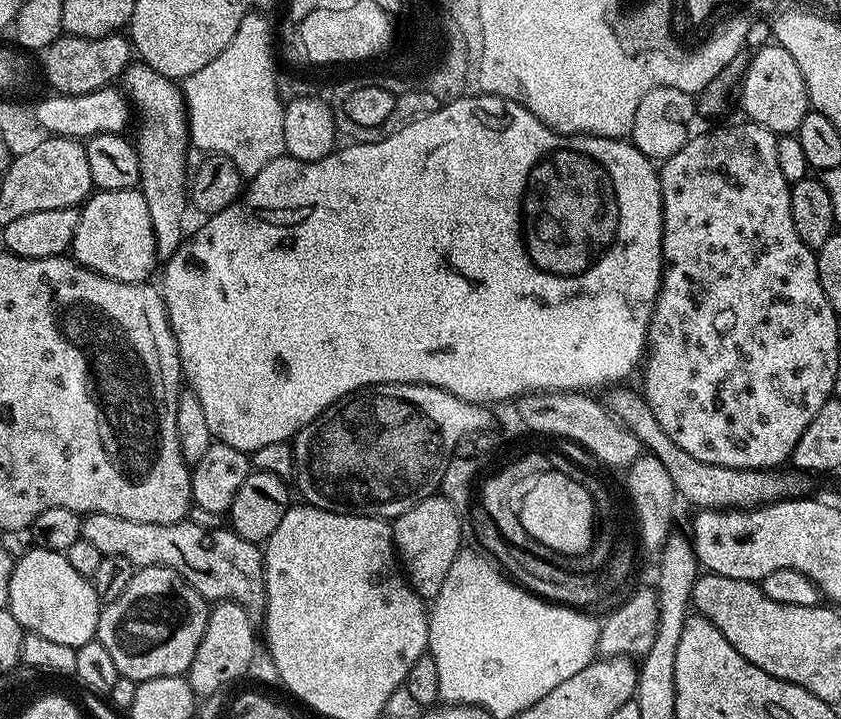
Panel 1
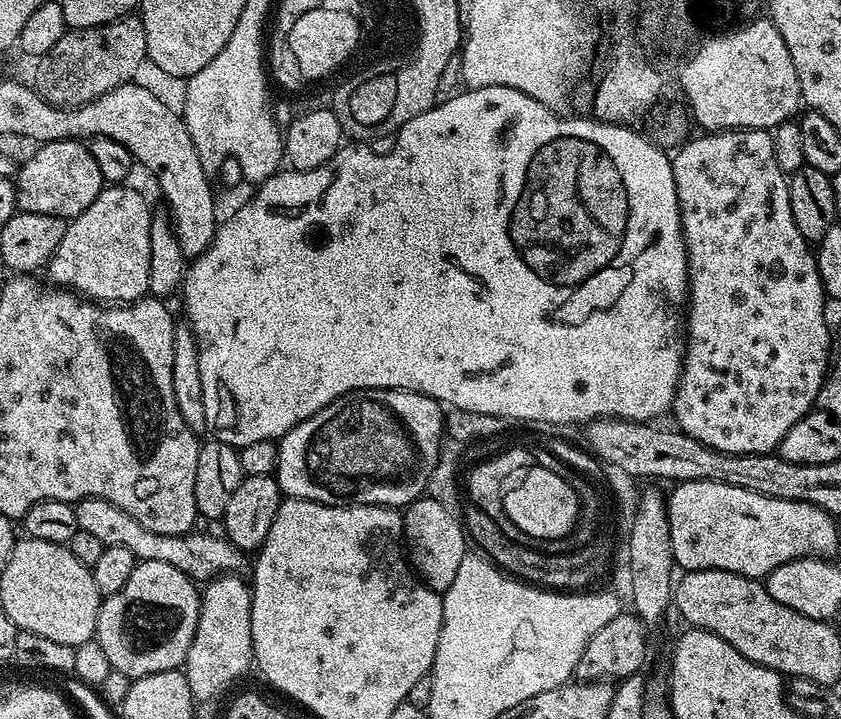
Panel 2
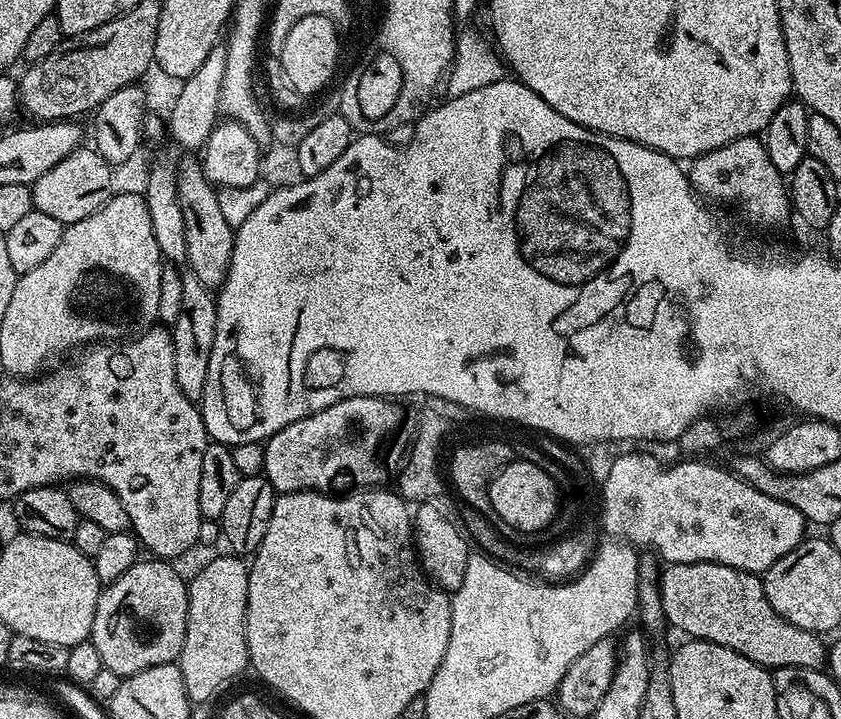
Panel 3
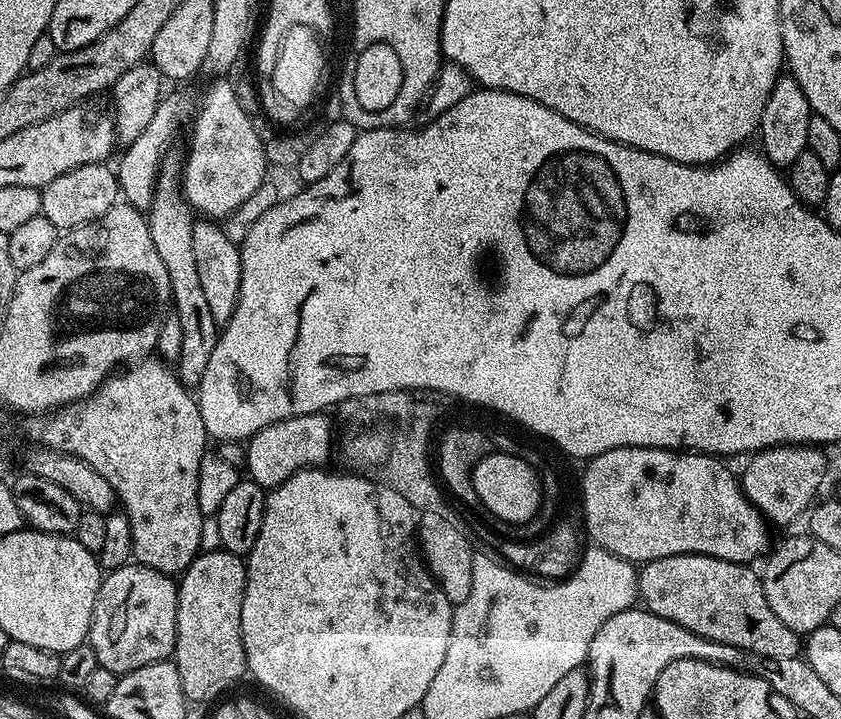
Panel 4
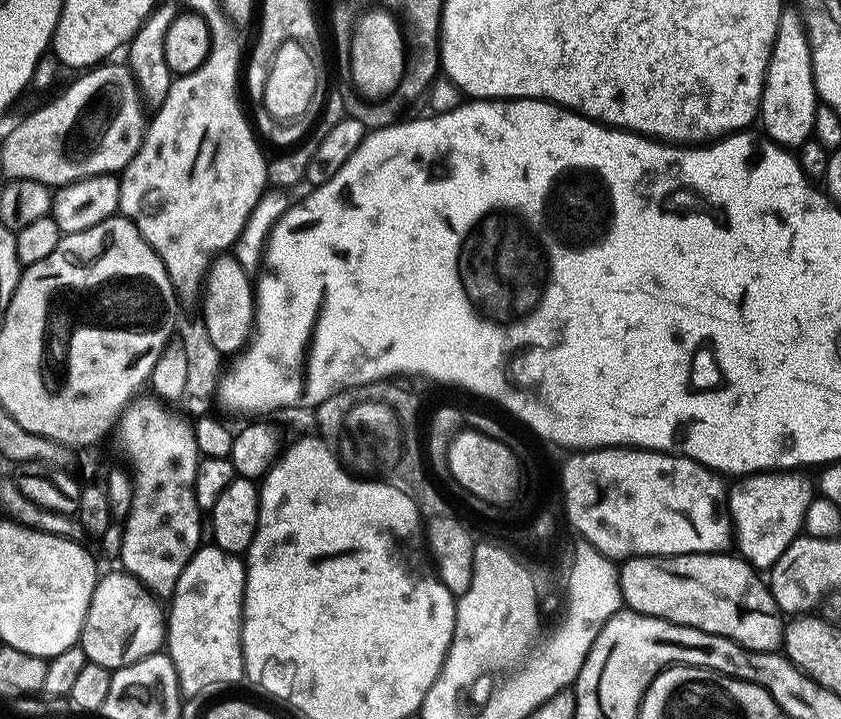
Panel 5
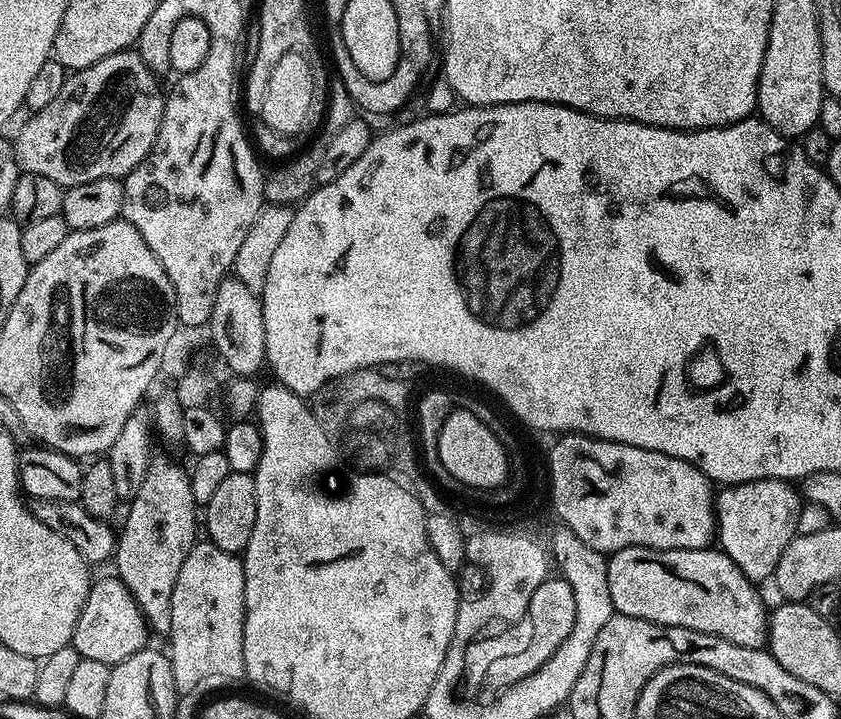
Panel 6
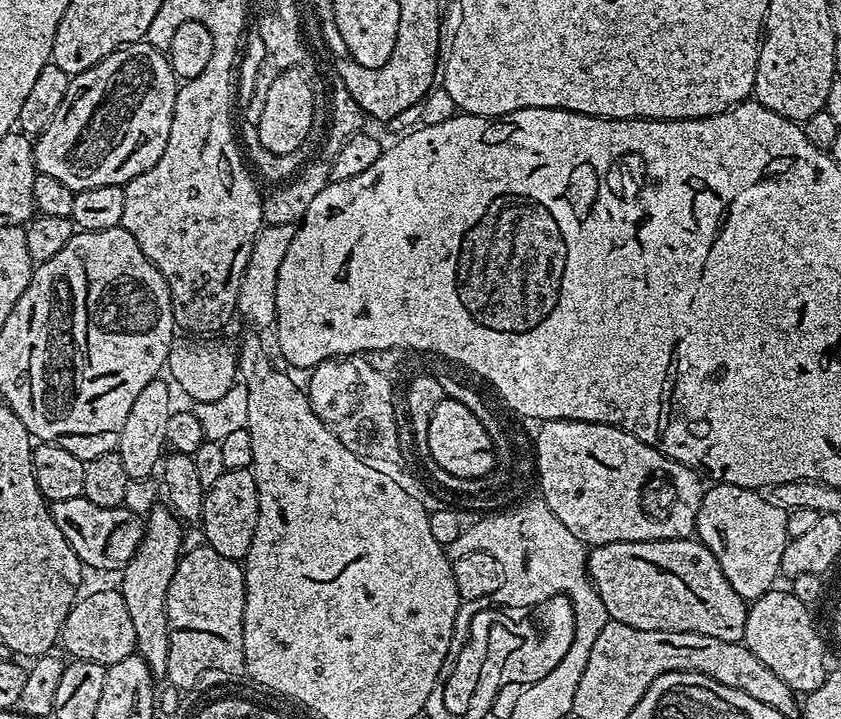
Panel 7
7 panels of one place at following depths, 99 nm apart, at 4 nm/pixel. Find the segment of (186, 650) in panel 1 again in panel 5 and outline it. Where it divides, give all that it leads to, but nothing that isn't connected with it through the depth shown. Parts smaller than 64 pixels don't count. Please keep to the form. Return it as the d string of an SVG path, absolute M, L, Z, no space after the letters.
M123 570L112 572L109 574L109 576L101 575L96 581L96 589L94 590L94 594L90 598L90 606L88 607L88 613L86 614L86 622L82 626L82 634L80 635L80 642L78 645L79 648L81 648L82 651L86 654L86 658L88 659L89 664L97 664L98 666L102 666L103 668L115 670L118 668L125 668L126 666L130 666L134 662L138 662L139 660L146 658L147 656L157 655L157 653L159 653L166 644L166 612L163 607L160 609L160 604L161 601L157 599L157 597L153 596L152 593L149 592L148 589L145 588L139 580L136 580L134 579L134 577L129 576L128 573Z

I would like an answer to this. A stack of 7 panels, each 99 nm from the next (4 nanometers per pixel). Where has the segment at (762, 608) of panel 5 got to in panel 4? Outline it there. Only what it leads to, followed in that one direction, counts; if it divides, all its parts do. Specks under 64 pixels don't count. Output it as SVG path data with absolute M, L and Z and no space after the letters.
M667 556L649 560L641 567L638 592L650 612L702 638L775 660L800 656L801 637L770 610L764 597L764 581L754 569L713 556Z

